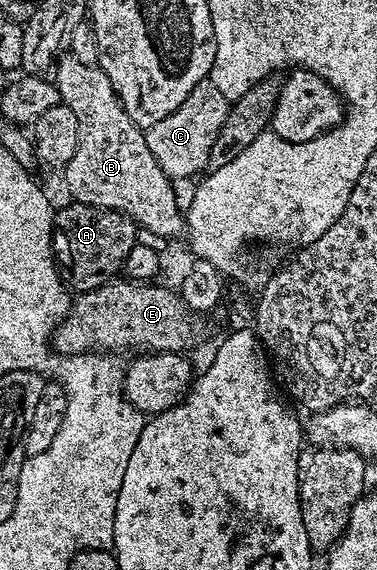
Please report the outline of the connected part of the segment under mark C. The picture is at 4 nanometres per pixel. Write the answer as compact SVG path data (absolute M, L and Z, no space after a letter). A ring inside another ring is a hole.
M208 78L197 82L197 86L189 90L189 98L185 98L185 102L181 102L173 114L165 114L161 122L153 122L153 126L146 128L143 134L145 142L153 158L157 158L157 166L161 166L172 181L180 182L186 176L198 177L207 168L213 142L217 142L221 126L225 126L228 107L229 102L225 94L221 94L219 85Z

